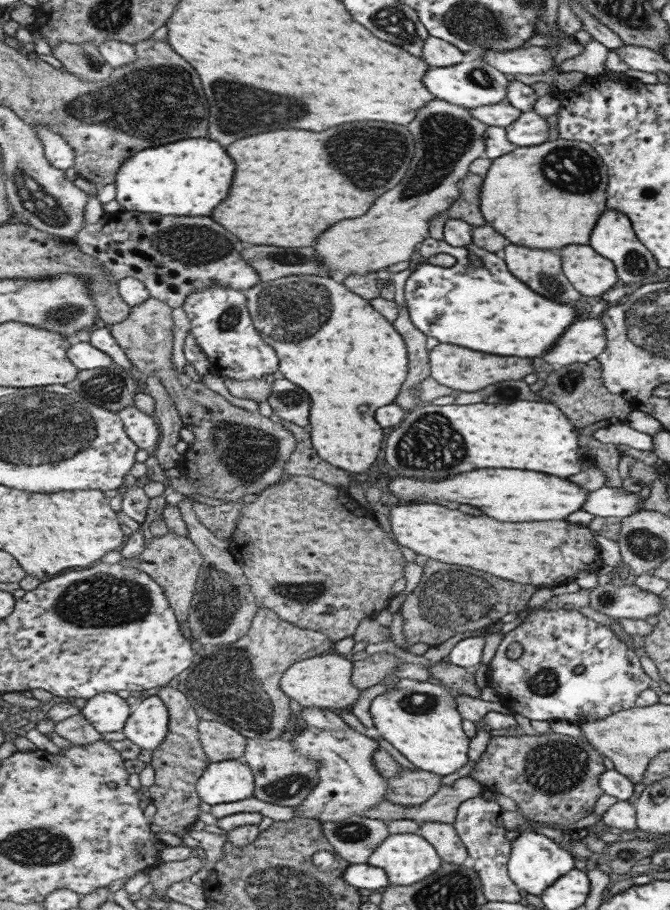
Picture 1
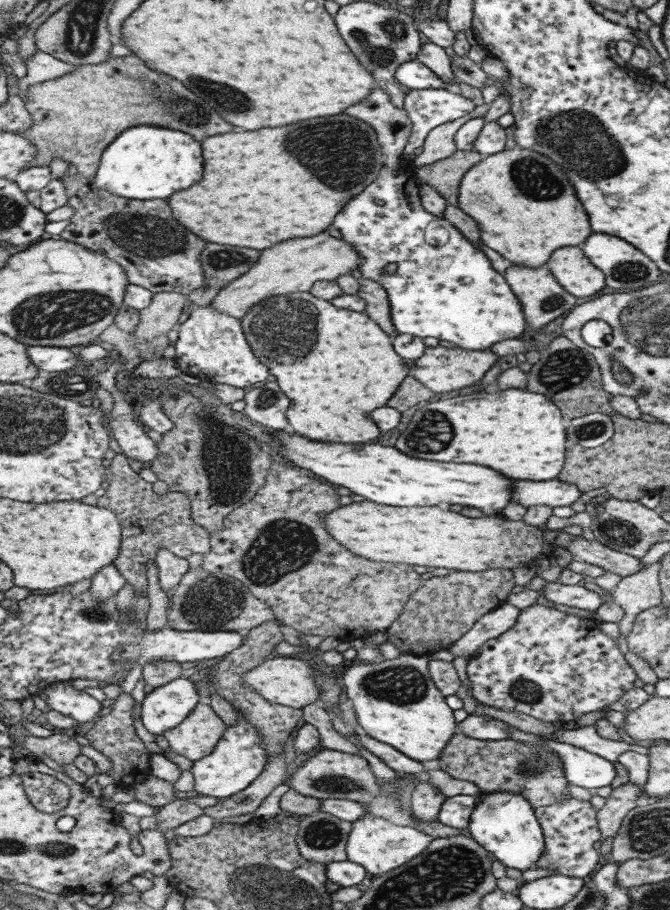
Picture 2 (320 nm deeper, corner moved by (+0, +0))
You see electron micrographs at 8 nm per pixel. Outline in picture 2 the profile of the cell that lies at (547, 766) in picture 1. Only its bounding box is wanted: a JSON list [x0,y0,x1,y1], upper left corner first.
[437,733,569,810]

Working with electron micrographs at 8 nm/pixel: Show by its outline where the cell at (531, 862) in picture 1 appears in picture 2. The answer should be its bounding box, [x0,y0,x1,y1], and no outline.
[465,792,543,870]

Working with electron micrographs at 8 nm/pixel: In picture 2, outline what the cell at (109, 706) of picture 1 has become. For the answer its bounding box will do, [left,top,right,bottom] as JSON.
[42,683,101,726]

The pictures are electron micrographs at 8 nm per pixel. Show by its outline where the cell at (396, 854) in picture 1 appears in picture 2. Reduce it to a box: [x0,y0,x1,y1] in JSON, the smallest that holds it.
[345,813,433,876]

